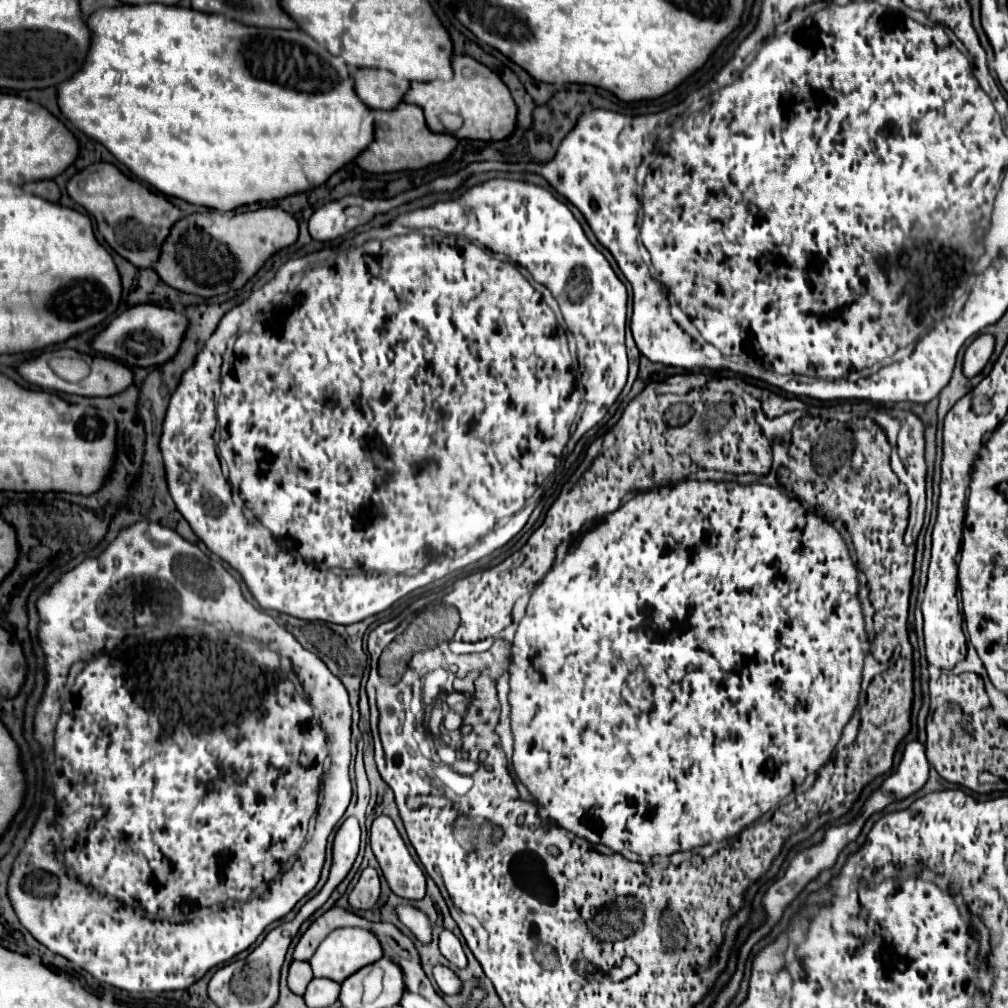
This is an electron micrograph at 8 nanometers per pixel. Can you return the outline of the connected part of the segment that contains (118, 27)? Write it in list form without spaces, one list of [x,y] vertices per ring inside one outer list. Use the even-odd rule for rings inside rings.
[[[125,4],[117,8],[103,8],[89,16],[89,28],[93,32],[93,40],[87,64],[71,80],[59,84],[59,108],[79,130],[101,142],[135,176],[167,196],[175,196],[189,204],[221,212],[229,212],[239,206],[281,200],[325,184],[337,170],[353,162],[355,156],[359,156],[359,152],[363,152],[363,148],[371,144],[371,136],[375,136],[375,126],[371,124],[371,108],[365,106],[355,94],[347,62],[327,52],[327,48],[323,48],[301,30],[241,28],[239,24],[219,14],[205,14],[191,8],[165,4]]]

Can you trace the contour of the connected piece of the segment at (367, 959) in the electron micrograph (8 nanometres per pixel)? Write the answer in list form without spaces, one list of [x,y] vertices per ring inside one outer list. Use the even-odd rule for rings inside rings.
[[[337,928],[321,942],[317,952],[309,960],[309,964],[317,978],[331,978],[335,982],[343,982],[351,974],[355,974],[355,970],[361,970],[363,966],[377,962],[381,956],[383,956],[383,950],[373,932],[363,928]]]

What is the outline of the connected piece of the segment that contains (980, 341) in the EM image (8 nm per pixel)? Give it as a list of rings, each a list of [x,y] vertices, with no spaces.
[[[979,334],[971,346],[965,350],[965,358],[963,358],[963,374],[967,378],[979,374],[983,370],[983,366],[989,362],[991,354],[995,348],[995,336],[991,334]]]

